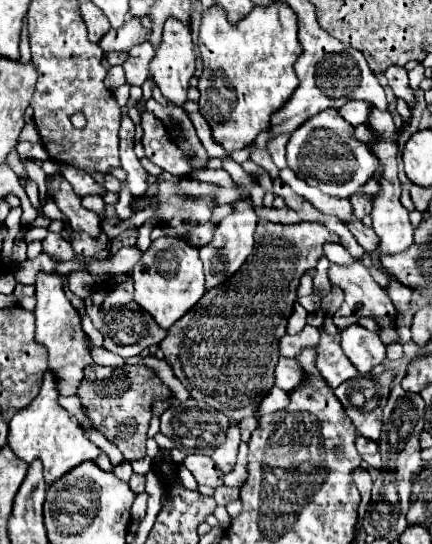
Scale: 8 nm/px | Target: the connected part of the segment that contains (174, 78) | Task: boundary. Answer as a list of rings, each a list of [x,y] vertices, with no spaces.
[[[167,18],[167,22],[163,24],[161,44],[159,44],[153,60],[149,62],[149,74],[153,76],[155,84],[163,92],[163,96],[167,100],[171,100],[173,104],[181,106],[187,100],[187,88],[189,88],[189,80],[191,80],[193,72],[195,72],[195,52],[193,52],[191,32],[177,18]]]

